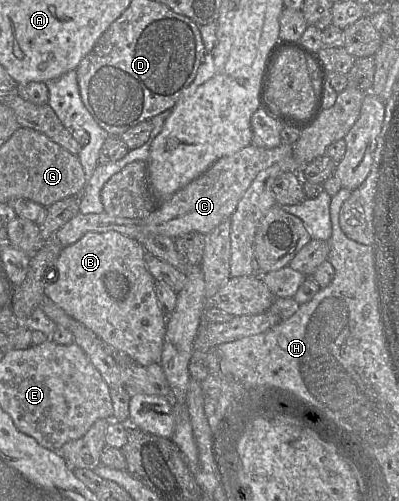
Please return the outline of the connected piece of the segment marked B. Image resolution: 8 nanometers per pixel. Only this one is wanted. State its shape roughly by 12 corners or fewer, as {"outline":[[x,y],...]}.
{"outline":[[88,232],[46,299],[141,366],[167,323],[137,240]]}

